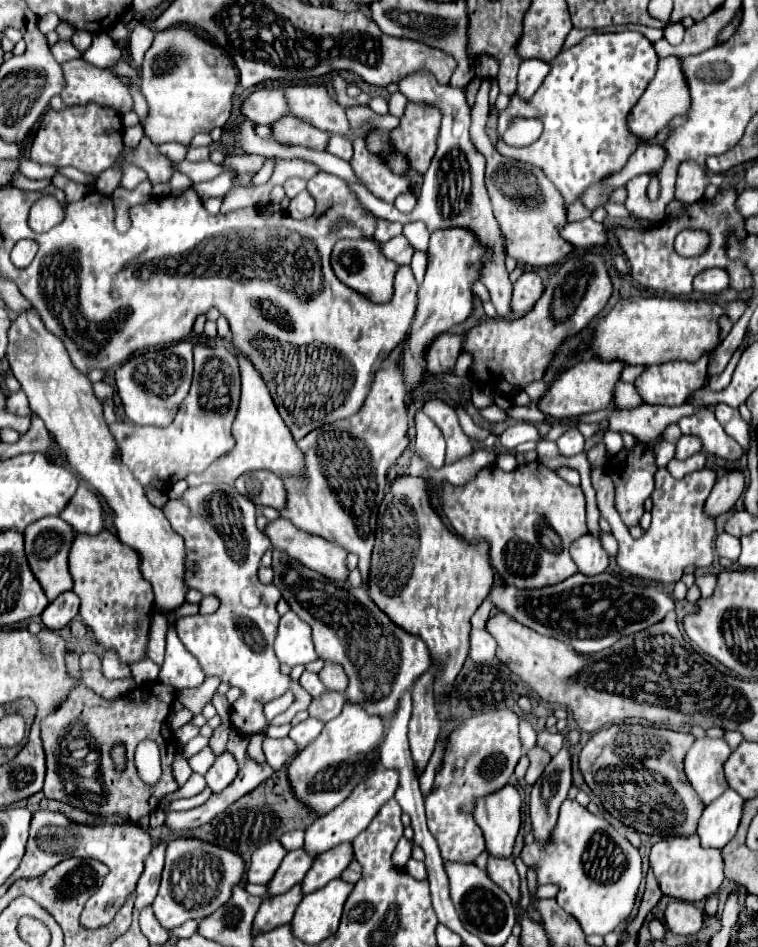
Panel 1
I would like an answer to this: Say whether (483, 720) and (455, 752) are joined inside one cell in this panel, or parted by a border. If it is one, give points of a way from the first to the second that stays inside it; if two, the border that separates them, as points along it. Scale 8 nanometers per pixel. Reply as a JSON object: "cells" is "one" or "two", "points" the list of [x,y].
{"cells":"one","points":[[468,733]]}

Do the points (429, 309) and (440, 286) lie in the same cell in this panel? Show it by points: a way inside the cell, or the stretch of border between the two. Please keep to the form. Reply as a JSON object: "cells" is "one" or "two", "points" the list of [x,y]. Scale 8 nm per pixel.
{"cells":"one","points":[[435,305]]}

